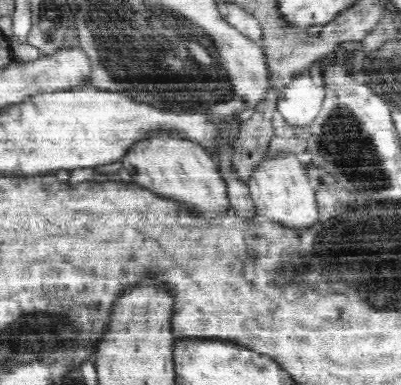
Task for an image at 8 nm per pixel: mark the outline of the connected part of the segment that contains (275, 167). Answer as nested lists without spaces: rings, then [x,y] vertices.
[[[280,153],[277,154],[277,158],[265,157],[246,183],[257,215],[289,228],[307,228],[317,224],[320,214],[315,188],[309,183],[307,170],[300,158],[294,153]]]

